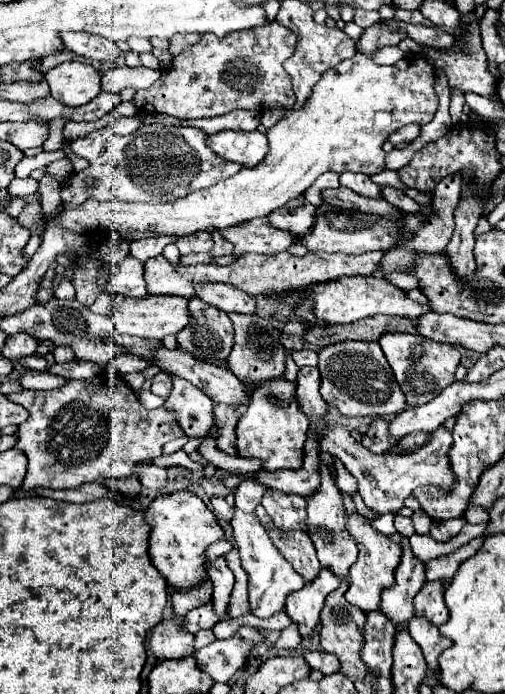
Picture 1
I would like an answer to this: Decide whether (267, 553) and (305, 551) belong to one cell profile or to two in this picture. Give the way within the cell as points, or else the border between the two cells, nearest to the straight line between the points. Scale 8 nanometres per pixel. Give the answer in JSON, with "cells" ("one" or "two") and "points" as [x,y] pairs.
{"cells":"two","points":[[256,513],[263,528],[270,536],[271,542],[279,550],[280,555],[283,555],[283,558],[305,579],[306,583]]}

